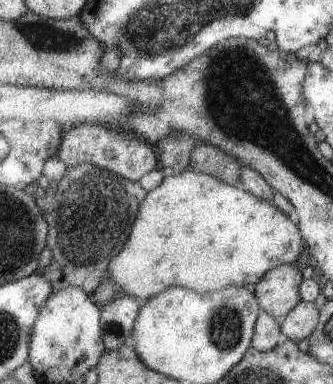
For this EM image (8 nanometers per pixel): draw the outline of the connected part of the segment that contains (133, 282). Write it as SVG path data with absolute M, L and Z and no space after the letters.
M189 168L181 174L166 176L158 187L148 192L141 203L131 238L110 264L110 275L122 288L121 294L141 299L156 297L171 286L183 286L205 294L227 286L256 285L270 270L297 262L305 246L299 225L291 222L291 218L272 202Z

